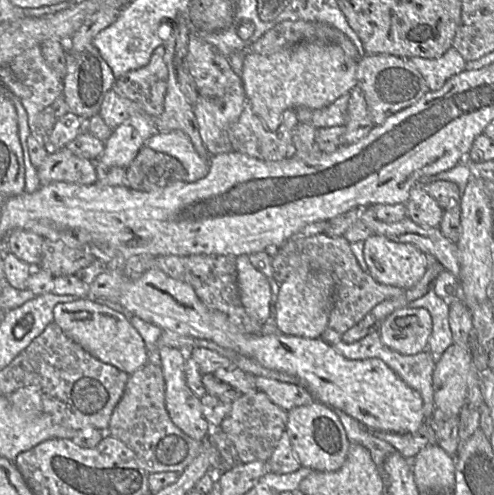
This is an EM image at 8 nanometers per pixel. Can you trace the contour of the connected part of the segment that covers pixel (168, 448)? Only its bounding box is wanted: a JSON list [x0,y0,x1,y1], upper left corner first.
[105,362,204,474]

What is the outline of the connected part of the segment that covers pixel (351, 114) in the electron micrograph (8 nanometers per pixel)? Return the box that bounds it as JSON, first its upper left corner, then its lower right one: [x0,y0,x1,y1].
[343,85,374,145]

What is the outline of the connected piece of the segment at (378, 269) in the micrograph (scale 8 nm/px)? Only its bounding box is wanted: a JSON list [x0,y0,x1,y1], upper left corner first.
[364,234,427,290]

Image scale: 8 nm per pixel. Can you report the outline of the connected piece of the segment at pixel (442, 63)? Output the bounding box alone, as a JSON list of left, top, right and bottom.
[408,47,467,91]

